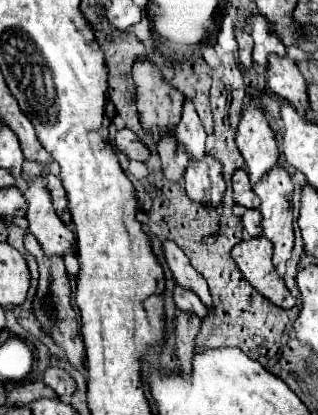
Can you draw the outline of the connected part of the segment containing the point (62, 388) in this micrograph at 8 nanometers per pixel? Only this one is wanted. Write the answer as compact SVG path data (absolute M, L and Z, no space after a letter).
M46 368L42 380L44 380L50 388L54 388L60 398L68 398L68 396L72 396L74 390L76 390L74 378L72 378L66 370L62 370L62 368Z

